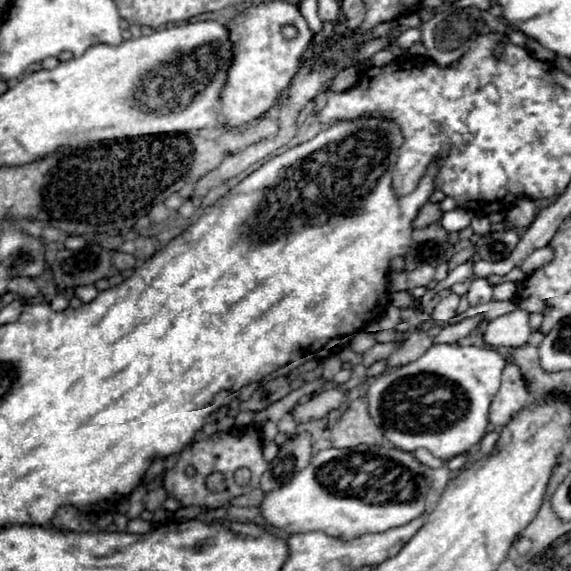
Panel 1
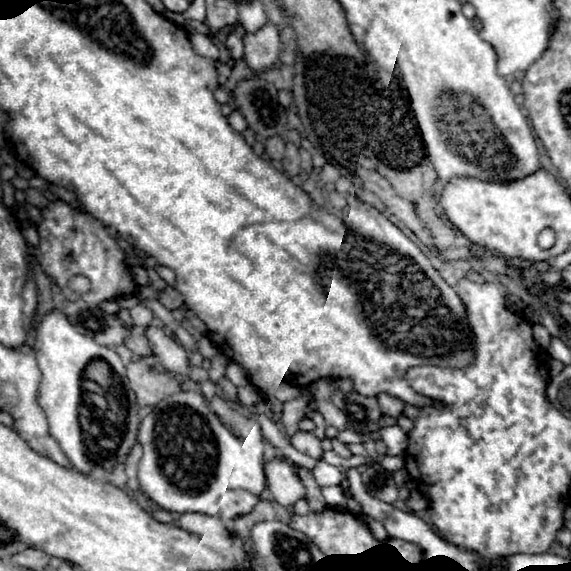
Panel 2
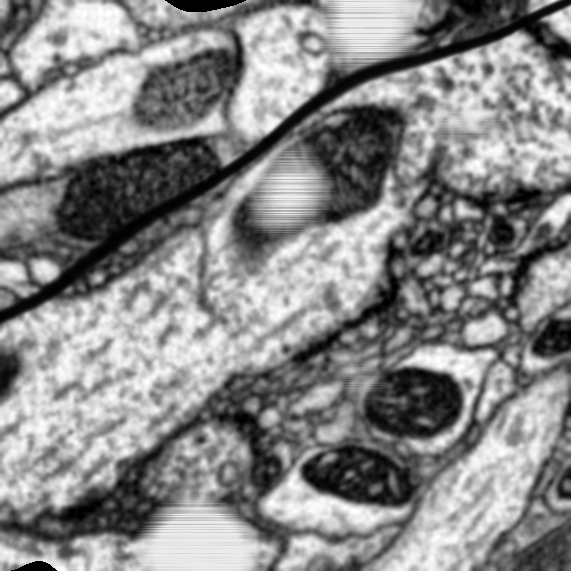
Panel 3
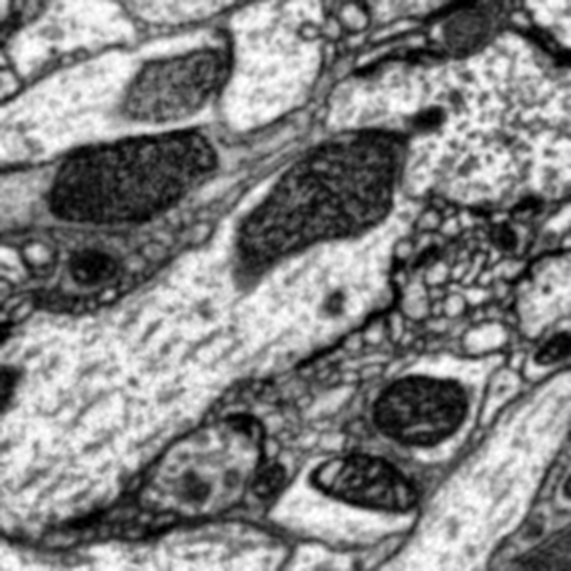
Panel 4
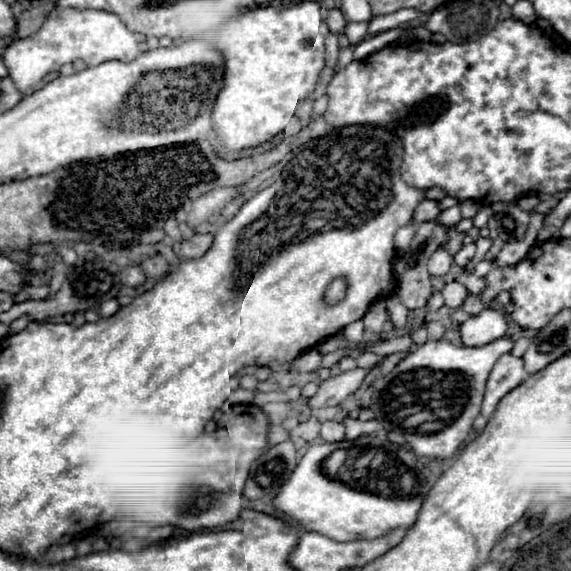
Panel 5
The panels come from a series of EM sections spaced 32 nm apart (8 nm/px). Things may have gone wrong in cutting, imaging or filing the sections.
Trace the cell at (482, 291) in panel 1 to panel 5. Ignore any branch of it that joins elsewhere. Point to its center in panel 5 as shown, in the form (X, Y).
(476, 285)

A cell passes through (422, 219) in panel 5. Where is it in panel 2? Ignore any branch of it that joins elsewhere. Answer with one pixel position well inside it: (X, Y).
(390, 406)

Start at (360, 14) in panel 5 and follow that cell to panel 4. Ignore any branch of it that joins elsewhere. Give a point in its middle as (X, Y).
(352, 16)

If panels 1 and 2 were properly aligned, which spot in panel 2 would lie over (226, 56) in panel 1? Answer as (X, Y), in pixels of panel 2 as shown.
(510, 180)

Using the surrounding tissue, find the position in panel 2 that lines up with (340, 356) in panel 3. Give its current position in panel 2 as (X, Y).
(216, 371)

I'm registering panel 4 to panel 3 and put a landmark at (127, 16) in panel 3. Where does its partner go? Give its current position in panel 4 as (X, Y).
(124, 10)

